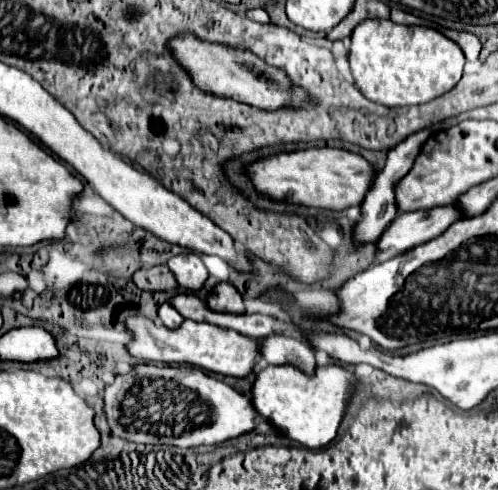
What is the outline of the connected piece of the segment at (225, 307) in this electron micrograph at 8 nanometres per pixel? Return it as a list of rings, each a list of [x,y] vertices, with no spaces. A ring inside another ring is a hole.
[[[219,283],[207,297],[205,297],[205,305],[211,309],[211,311],[217,311],[217,313],[245,313],[245,305],[241,301],[241,295],[239,291],[229,285],[229,283]]]

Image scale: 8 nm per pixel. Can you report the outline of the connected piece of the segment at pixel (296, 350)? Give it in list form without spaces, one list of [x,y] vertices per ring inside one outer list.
[[[269,335],[261,345],[261,357],[269,365],[291,365],[307,375],[313,375],[317,369],[315,351],[301,339],[289,339],[285,335]]]

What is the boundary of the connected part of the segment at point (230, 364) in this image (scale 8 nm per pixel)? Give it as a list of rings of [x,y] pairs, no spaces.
[[[131,317],[127,319],[127,327],[133,333],[133,341],[127,345],[127,349],[143,359],[143,361],[159,361],[159,363],[189,363],[201,369],[207,369],[211,373],[231,375],[231,377],[247,377],[255,369],[255,361],[259,357],[259,341],[251,339],[247,335],[239,335],[233,329],[225,329],[213,323],[197,323],[191,319],[185,319],[183,325],[175,331],[155,325],[153,321],[145,317]]]

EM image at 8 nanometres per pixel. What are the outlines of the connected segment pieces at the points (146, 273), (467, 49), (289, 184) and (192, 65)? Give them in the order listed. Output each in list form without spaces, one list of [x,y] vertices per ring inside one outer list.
[[[165,265],[151,267],[151,269],[139,269],[133,275],[133,281],[141,289],[149,289],[149,291],[171,291],[171,289],[177,289],[177,281],[175,281],[175,277],[171,275],[171,271]]]
[[[443,29],[443,31],[449,39],[453,39],[461,47],[467,61],[477,61],[479,51],[481,51],[481,41],[477,39],[477,35],[469,33],[469,31],[457,31],[457,29]]]
[[[315,147],[293,153],[279,153],[261,161],[255,161],[249,167],[249,177],[253,187],[259,193],[269,195],[271,199],[285,199],[305,207],[343,211],[353,205],[361,205],[365,193],[371,189],[377,167],[371,165],[365,157],[337,147]]]
[[[179,35],[171,41],[171,49],[183,67],[189,67],[191,77],[195,77],[197,87],[211,91],[215,95],[227,95],[239,99],[243,103],[251,103],[253,107],[281,107],[291,99],[291,85],[287,83],[287,75],[283,71],[267,67],[263,59],[251,55],[251,51],[235,51],[223,45],[207,43],[195,39],[195,35]]]

